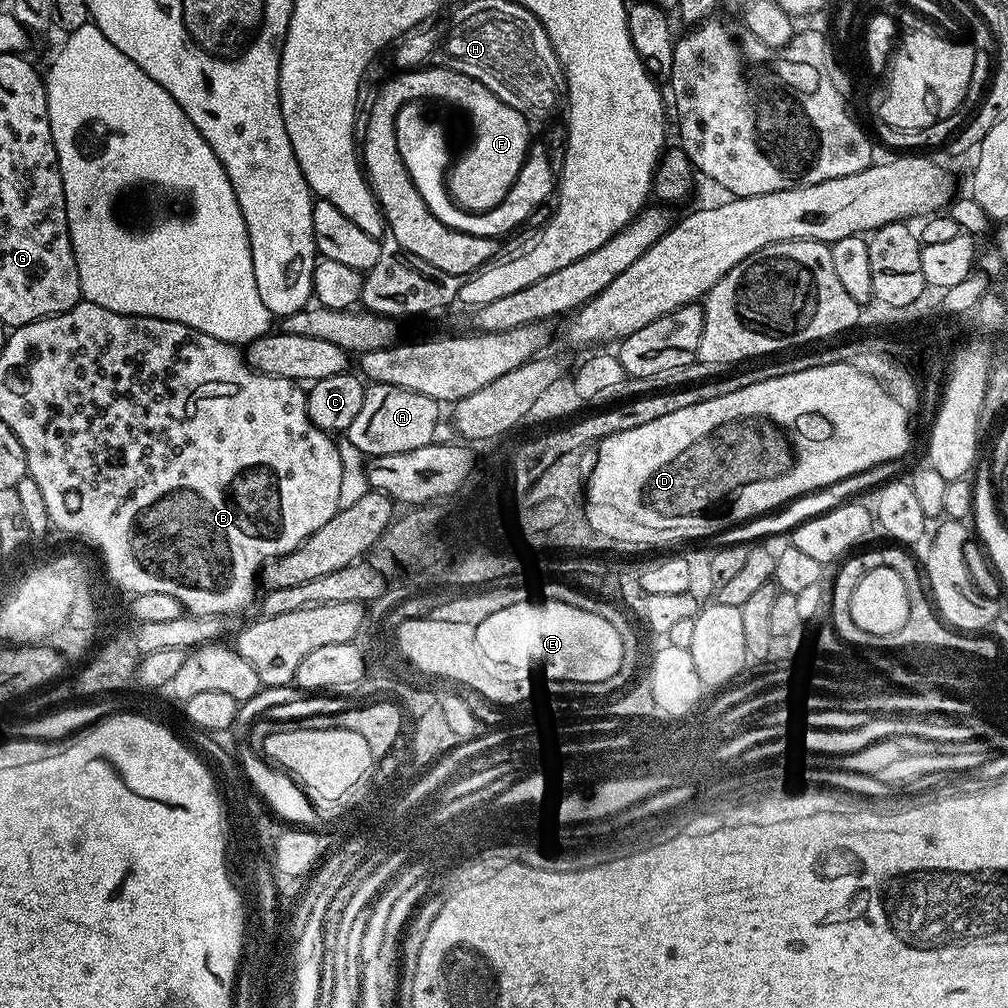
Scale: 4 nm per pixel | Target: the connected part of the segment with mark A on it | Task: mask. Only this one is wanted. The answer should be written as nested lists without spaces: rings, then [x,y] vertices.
[[[369,383],[364,389],[362,406],[350,422],[346,439],[360,452],[365,452],[365,457],[385,456],[386,454],[402,454],[410,450],[418,450],[422,446],[433,443],[437,439],[436,427],[440,424],[441,405],[434,398],[426,394],[414,394],[414,390],[402,390],[398,386]]]

